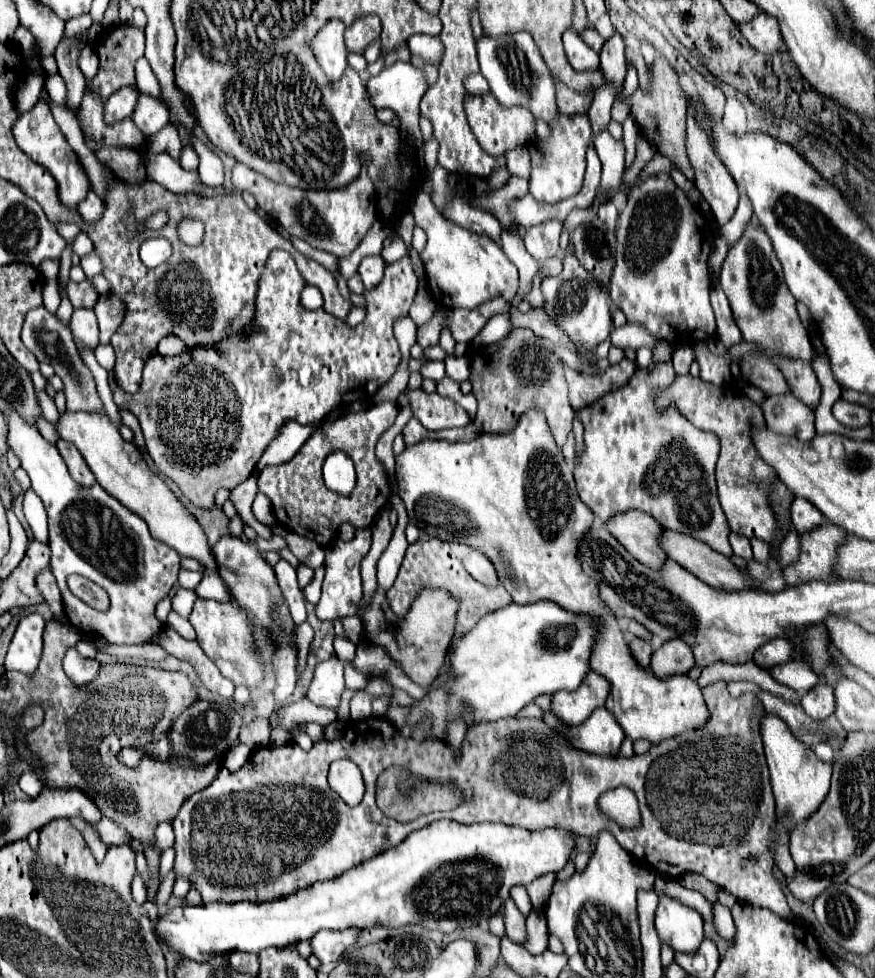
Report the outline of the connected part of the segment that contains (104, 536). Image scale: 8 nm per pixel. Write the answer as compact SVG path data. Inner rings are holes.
M9 412L9 436L7 436L9 448L21 458L21 468L27 470L31 478L33 492L43 500L47 518L49 518L49 546L51 546L51 568L57 578L57 586L63 596L63 606L69 622L83 634L91 636L103 636L111 644L147 644L151 642L161 630L163 622L155 616L155 606L159 600L163 600L171 586L177 582L179 574L179 560L181 556L169 548L165 542L155 540L147 524L129 508L125 508L119 500L109 496L99 484L93 484L91 488L85 488L81 484L75 484L75 480L69 476L69 470L65 462L61 460L61 454L53 444L49 444L35 426L25 424L17 412ZM69 574L81 574L99 586L103 586L109 594L111 606L107 612L99 612L79 600L69 588L67 588L67 576Z

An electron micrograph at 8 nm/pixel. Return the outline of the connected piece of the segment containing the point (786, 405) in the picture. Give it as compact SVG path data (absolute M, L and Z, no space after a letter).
M791 394L767 396L761 408L771 430L799 440L811 440L815 436L815 414L799 398Z

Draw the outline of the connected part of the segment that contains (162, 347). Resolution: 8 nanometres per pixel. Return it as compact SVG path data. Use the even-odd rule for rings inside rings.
M175 334L163 336L163 340L161 340L159 346L157 346L157 352L159 352L161 356L175 356L175 354L179 354L179 352L183 352L183 350L185 350L185 344L183 344L183 340L181 340L179 336L175 336Z

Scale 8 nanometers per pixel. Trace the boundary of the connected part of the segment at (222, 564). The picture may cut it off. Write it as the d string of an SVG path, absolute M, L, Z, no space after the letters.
M221 536L217 540L217 544L213 546L213 554L215 560L219 562L219 574L225 580L225 584L229 586L229 592L233 594L233 598L237 600L237 604L243 610L249 610L253 614L253 624L255 626L263 626L269 628L275 636L277 636L277 644L279 644L279 652L275 656L275 670L277 670L277 686L275 686L275 700L289 698L295 690L295 660L297 660L297 648L293 642L293 630L295 624L289 616L287 604L283 600L283 594L277 586L275 580L275 572L273 568L265 562L265 558L261 556L261 552L255 546L249 546L247 542L243 542L237 536Z

